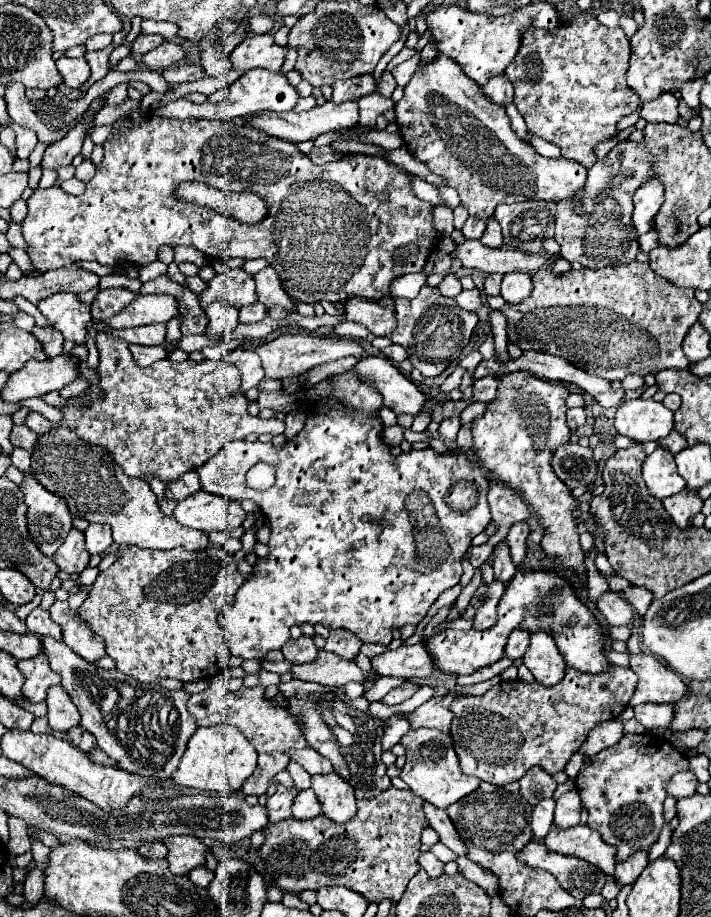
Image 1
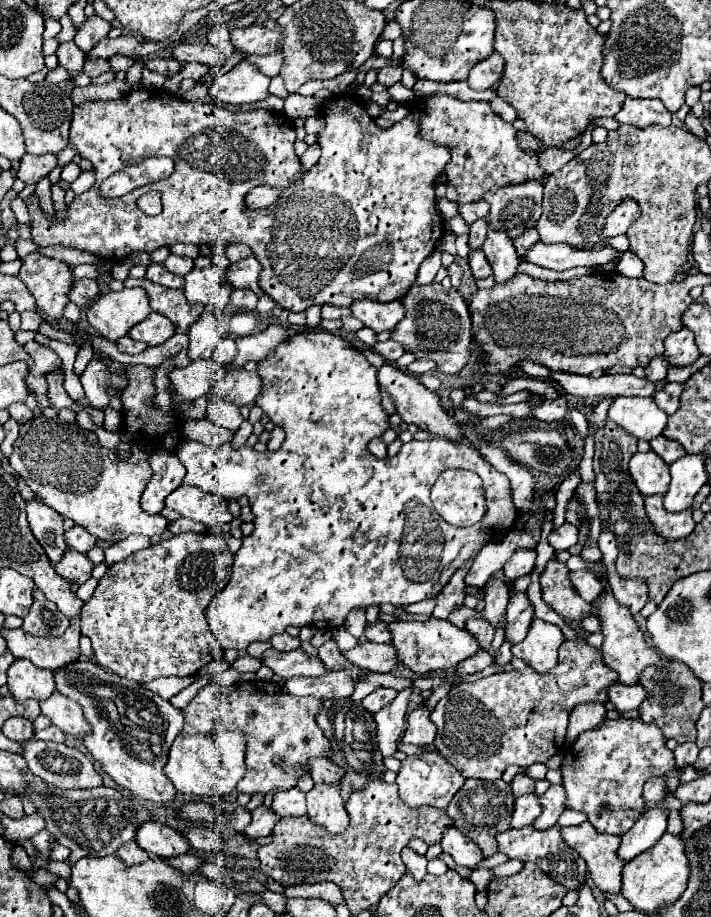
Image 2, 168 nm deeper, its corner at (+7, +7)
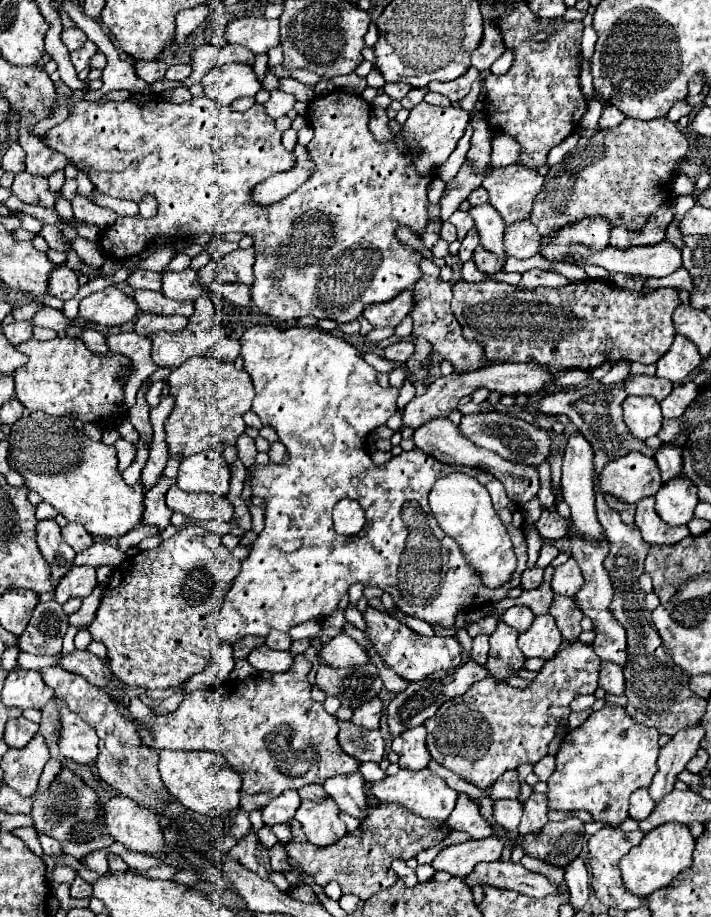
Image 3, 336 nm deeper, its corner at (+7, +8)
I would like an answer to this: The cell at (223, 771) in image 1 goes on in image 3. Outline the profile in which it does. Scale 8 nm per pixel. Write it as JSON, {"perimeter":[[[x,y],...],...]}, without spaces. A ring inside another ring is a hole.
{"perimeter":[[[160,750],[158,770],[168,792],[188,810],[208,816],[226,816],[240,802],[240,774],[216,752],[206,750]]]}

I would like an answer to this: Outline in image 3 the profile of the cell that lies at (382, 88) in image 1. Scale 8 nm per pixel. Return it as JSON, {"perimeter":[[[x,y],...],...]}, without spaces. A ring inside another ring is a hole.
{"perimeter":[[[386,82],[386,84],[384,84],[384,92],[386,92],[392,100],[402,100],[402,98],[408,94],[410,88],[412,88],[412,86],[410,86],[410,84],[404,84],[404,82]]]}

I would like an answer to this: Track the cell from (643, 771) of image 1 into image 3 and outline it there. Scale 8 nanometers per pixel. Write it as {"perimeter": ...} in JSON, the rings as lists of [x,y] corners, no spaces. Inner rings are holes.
{"perimeter":[[[606,704],[576,730],[568,732],[556,754],[556,770],[548,778],[550,810],[586,810],[596,822],[618,828],[628,818],[630,796],[636,788],[648,788],[656,774],[658,730],[638,724],[620,706]]]}

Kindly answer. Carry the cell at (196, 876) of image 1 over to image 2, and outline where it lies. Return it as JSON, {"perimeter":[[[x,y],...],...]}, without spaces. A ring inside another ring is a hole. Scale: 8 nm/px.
{"perimeter":[[[180,855],[180,857],[168,857],[168,859],[164,859],[168,865],[172,865],[174,869],[180,869],[180,871],[184,871],[184,873],[198,873],[198,865],[202,863],[198,857],[194,857],[194,855]]]}

